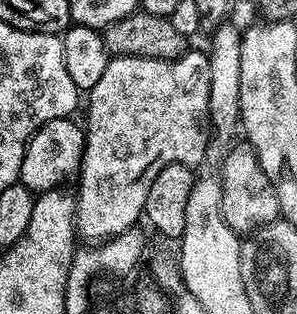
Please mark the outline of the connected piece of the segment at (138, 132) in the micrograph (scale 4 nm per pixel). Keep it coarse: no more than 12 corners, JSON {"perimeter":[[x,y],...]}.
{"perimeter":[[115,57],[88,90],[77,235],[206,160],[209,59]]}

